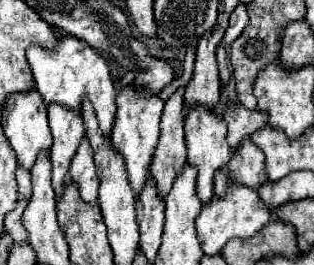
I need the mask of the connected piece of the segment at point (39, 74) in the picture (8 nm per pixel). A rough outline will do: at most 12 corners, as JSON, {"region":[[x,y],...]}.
{"region":[[79,38],[27,60],[45,104],[95,108],[111,140],[117,90],[109,64]]}

